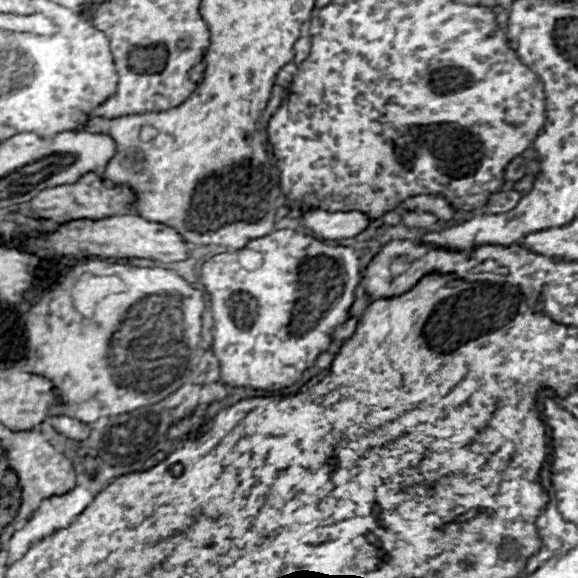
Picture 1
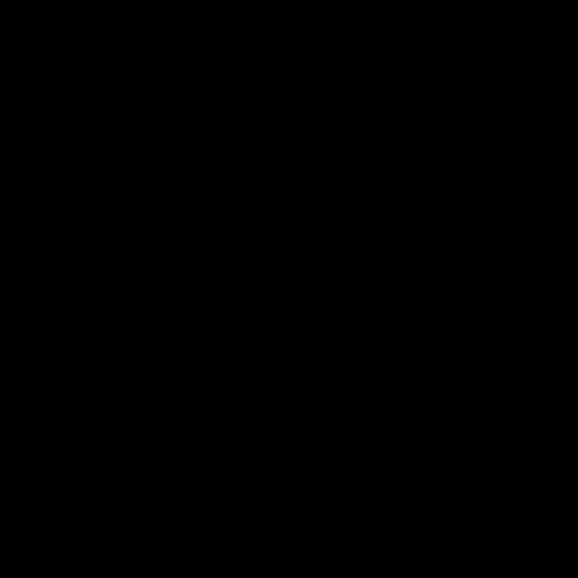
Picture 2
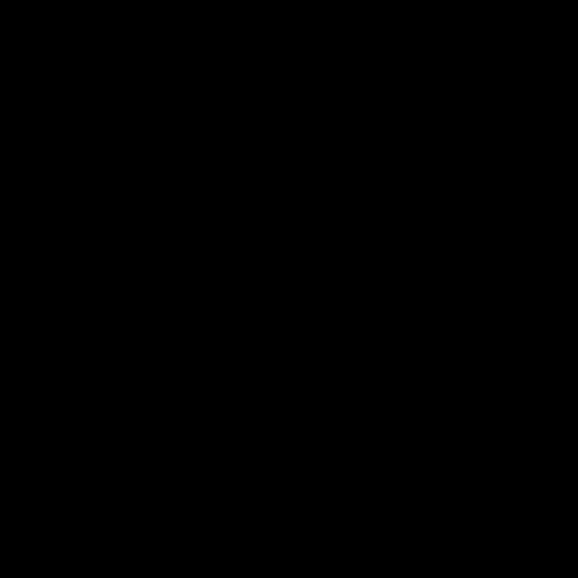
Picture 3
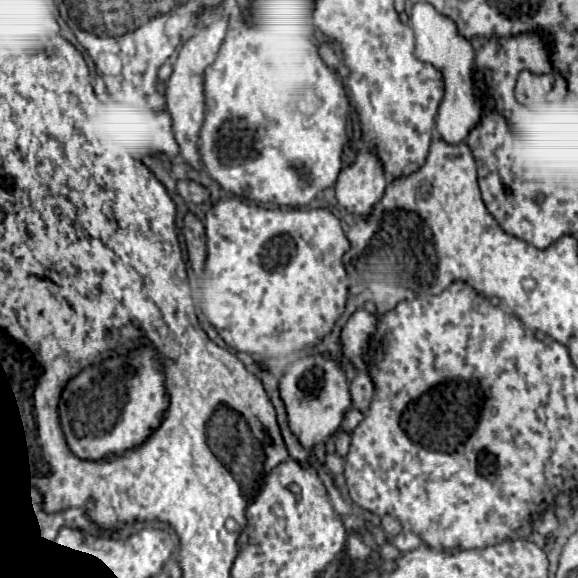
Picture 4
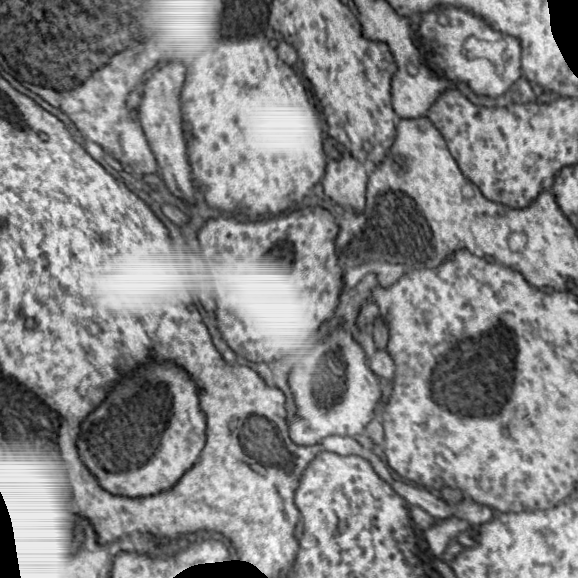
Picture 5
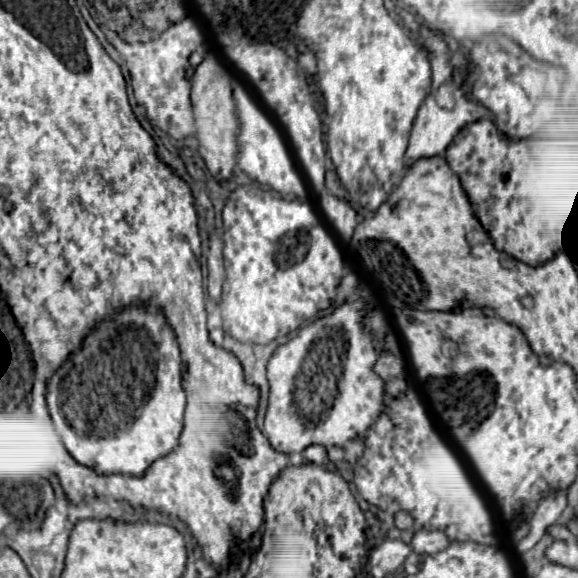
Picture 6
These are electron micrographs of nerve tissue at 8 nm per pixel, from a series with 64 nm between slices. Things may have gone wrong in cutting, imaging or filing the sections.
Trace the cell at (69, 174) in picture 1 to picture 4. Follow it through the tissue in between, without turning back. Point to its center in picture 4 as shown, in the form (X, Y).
(437, 43)

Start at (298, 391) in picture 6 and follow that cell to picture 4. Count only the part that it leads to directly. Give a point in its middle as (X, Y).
(314, 391)

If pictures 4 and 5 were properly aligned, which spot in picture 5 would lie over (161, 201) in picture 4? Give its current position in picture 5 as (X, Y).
(153, 225)

